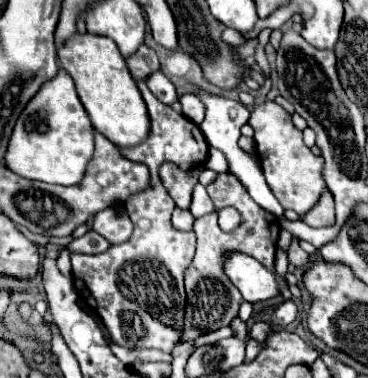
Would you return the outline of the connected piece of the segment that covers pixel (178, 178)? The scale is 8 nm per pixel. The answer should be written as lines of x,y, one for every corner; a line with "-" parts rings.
163,163
161,165
161,181
167,187
167,191
171,193
173,201
177,203
177,207
181,209
189,209
191,205
191,195
193,195
193,187
199,183
199,175
205,167
195,167
191,171
183,171
173,163

